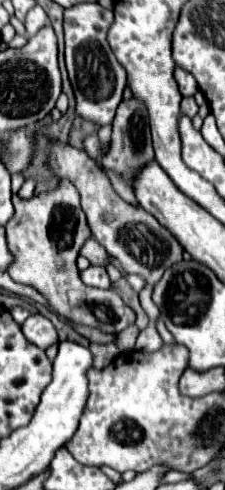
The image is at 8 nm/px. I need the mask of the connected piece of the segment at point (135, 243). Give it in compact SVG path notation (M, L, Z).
M56 143L50 163L52 163L52 167L54 167L58 177L70 179L74 183L74 187L78 189L80 199L82 199L80 205L82 205L82 209L86 213L92 237L112 257L116 257L128 273L138 273L138 275L142 275L148 281L148 285L140 291L140 303L142 303L142 309L148 313L150 323L146 325L146 329L140 331L138 341L136 341L136 351L154 353L154 351L162 349L164 343L162 343L162 339L160 339L160 335L156 331L156 321L158 321L160 313L158 313L158 307L154 305L150 295L152 295L152 285L162 277L166 267L170 267L172 263L182 259L180 243L150 213L146 213L144 209L132 207L126 201L122 201L116 195L116 191L110 187L110 179L102 173L102 169L96 165L96 161L90 159L84 151L76 149L72 145Z

